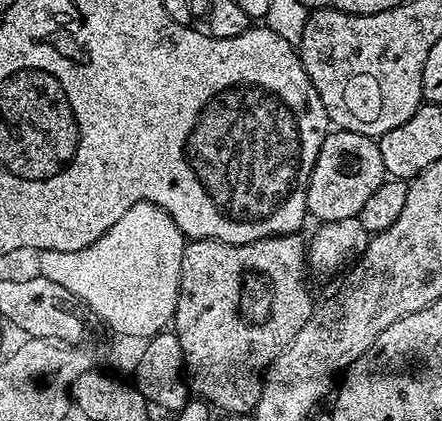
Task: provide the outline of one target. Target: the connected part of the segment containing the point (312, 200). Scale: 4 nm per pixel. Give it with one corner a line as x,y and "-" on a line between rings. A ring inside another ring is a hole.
345,129
329,132
318,151
318,159
308,180
308,213
316,216
316,221
320,223
359,217
366,199
370,199
370,195
378,191
385,179
380,146
373,138

